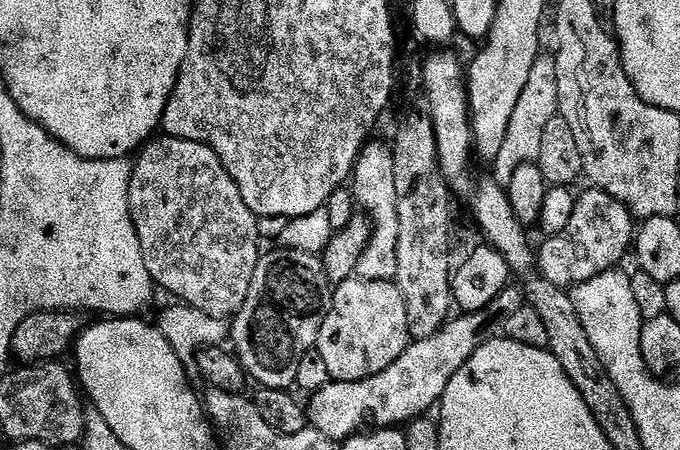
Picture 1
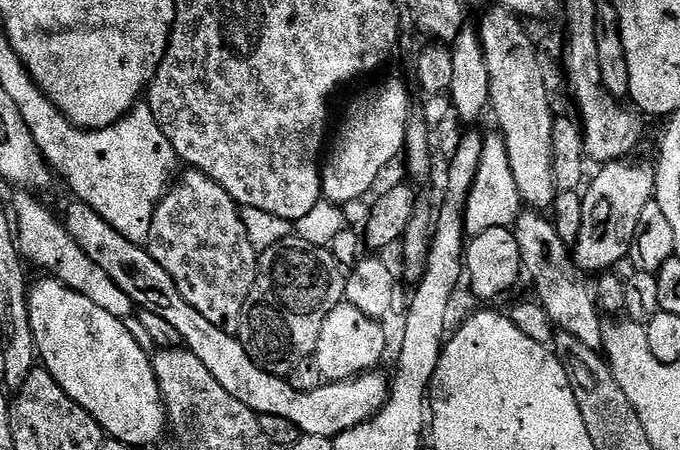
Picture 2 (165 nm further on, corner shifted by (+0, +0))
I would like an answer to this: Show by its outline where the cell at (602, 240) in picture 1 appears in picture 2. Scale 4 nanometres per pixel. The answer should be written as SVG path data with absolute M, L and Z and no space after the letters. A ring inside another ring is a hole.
M613 162L603 165L592 185L583 189L582 230L574 245L575 266L581 273L604 274L615 264L629 259L634 234L638 234L638 218L642 209L653 203L656 191L655 167L639 168L632 162Z

